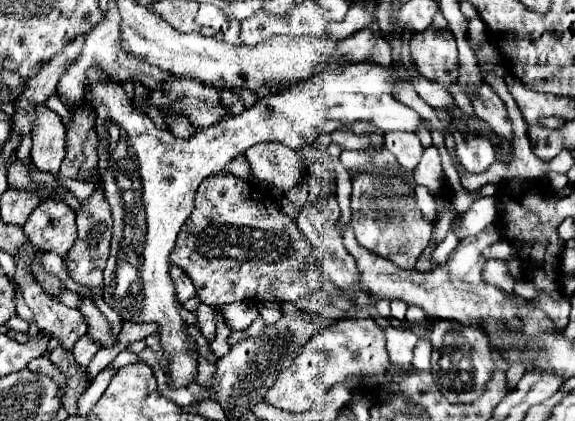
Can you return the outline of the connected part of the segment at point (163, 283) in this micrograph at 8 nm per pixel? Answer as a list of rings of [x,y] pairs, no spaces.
[[[368,60],[358,62],[358,64],[350,64],[350,66],[346,68],[346,72],[342,72],[342,74],[338,74],[338,76],[332,76],[332,74],[328,74],[328,72],[322,72],[320,76],[314,76],[314,78],[306,80],[304,84],[300,84],[300,86],[296,86],[296,88],[288,88],[288,90],[278,92],[278,94],[268,94],[268,96],[260,98],[252,108],[246,108],[240,116],[222,118],[220,122],[212,124],[210,128],[202,128],[198,134],[194,134],[194,136],[188,138],[188,140],[174,138],[168,130],[158,128],[158,126],[156,126],[156,124],[154,124],[146,114],[142,114],[138,108],[134,108],[132,100],[126,96],[126,92],[124,92],[124,88],[122,88],[122,84],[120,84],[120,82],[106,80],[106,78],[102,76],[100,68],[88,68],[88,74],[86,74],[86,76],[88,76],[88,86],[86,86],[88,92],[86,92],[84,100],[86,100],[86,104],[94,106],[94,114],[96,114],[96,134],[98,134],[98,158],[100,158],[100,160],[98,160],[98,168],[100,168],[100,176],[102,176],[104,196],[106,196],[106,202],[110,204],[110,208],[112,208],[112,220],[114,220],[112,244],[110,244],[110,258],[108,258],[108,264],[106,264],[106,270],[104,270],[104,288],[102,288],[102,290],[104,290],[104,302],[106,302],[112,310],[116,310],[116,312],[120,314],[122,320],[130,320],[130,322],[136,322],[136,324],[146,324],[146,322],[154,322],[154,324],[158,324],[160,346],[162,346],[164,358],[166,358],[166,362],[168,362],[164,374],[166,374],[166,378],[170,380],[170,388],[174,388],[174,390],[178,390],[178,388],[188,388],[192,382],[196,382],[196,362],[194,362],[194,358],[192,358],[192,352],[194,352],[194,350],[188,346],[188,340],[192,340],[192,338],[188,336],[186,324],[184,324],[182,316],[180,316],[178,310],[176,310],[176,290],[174,290],[174,286],[172,286],[172,278],[170,278],[170,274],[168,274],[168,270],[170,270],[170,258],[168,258],[168,256],[170,256],[170,252],[174,250],[174,242],[176,242],[176,236],[178,236],[182,224],[186,222],[186,218],[188,218],[190,212],[192,212],[194,192],[196,192],[198,184],[200,184],[204,178],[208,178],[208,176],[229,174],[229,171],[226,170],[226,166],[228,166],[236,156],[244,154],[250,146],[254,146],[254,144],[258,144],[258,142],[276,140],[276,142],[282,142],[284,146],[288,146],[288,148],[292,148],[292,150],[300,150],[300,148],[312,144],[314,138],[322,132],[322,120],[348,120],[348,122],[352,122],[352,120],[362,120],[362,118],[366,118],[366,120],[374,120],[374,124],[376,124],[380,130],[384,130],[384,132],[388,132],[388,130],[414,132],[414,130],[420,126],[420,122],[422,122],[422,118],[420,118],[418,114],[388,114],[388,96],[390,96],[388,86],[392,84],[394,78],[400,78],[400,76],[402,76],[402,66],[396,66],[396,68],[384,68],[384,66],[380,66],[380,64],[372,64],[372,62],[368,62]]]

